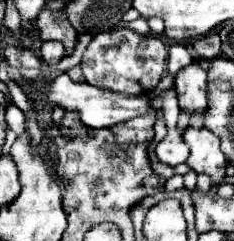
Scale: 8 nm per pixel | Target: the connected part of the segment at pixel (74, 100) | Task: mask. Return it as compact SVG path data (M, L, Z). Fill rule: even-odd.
M65 73L59 75L55 81L47 83L47 91L43 95L45 103L51 105L63 105L65 111L77 111L81 115L81 121L85 121L87 127L111 127L123 121L129 121L139 115L153 115L155 119L163 119L161 113L157 113L151 105L151 97L125 97L123 93L109 91L109 89L97 89L89 83L73 83Z

